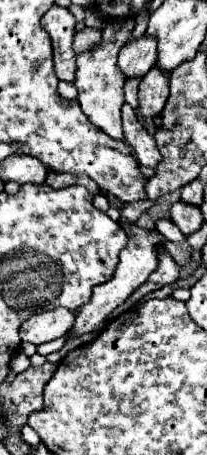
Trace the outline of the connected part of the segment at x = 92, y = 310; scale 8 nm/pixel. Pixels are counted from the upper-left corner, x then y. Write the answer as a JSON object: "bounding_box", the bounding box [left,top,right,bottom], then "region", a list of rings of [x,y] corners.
{"bounding_box":[59,220,191,356],"region":[[[119,220],[119,224],[125,228],[125,232],[127,232],[127,236],[129,236],[129,244],[121,250],[117,272],[115,272],[115,276],[113,276],[109,282],[99,284],[97,288],[93,288],[91,300],[77,310],[75,324],[73,324],[73,328],[71,328],[69,334],[67,334],[67,342],[65,342],[65,346],[59,350],[61,356],[67,356],[73,348],[77,348],[77,346],[81,344],[81,336],[83,336],[83,334],[101,330],[101,328],[103,328],[103,322],[111,316],[111,312],[113,312],[119,304],[123,304],[123,302],[149,278],[149,274],[153,272],[153,268],[157,268],[157,244],[165,244],[165,248],[167,248],[169,254],[177,260],[179,266],[185,266],[185,264],[191,260],[191,246],[189,246],[187,242],[179,248],[179,246],[175,246],[173,242],[169,242],[169,240],[165,240],[165,238],[161,238],[161,236],[153,236],[153,232],[143,230],[143,228],[139,228],[137,224],[129,224],[129,222],[125,222],[125,220]]]}

